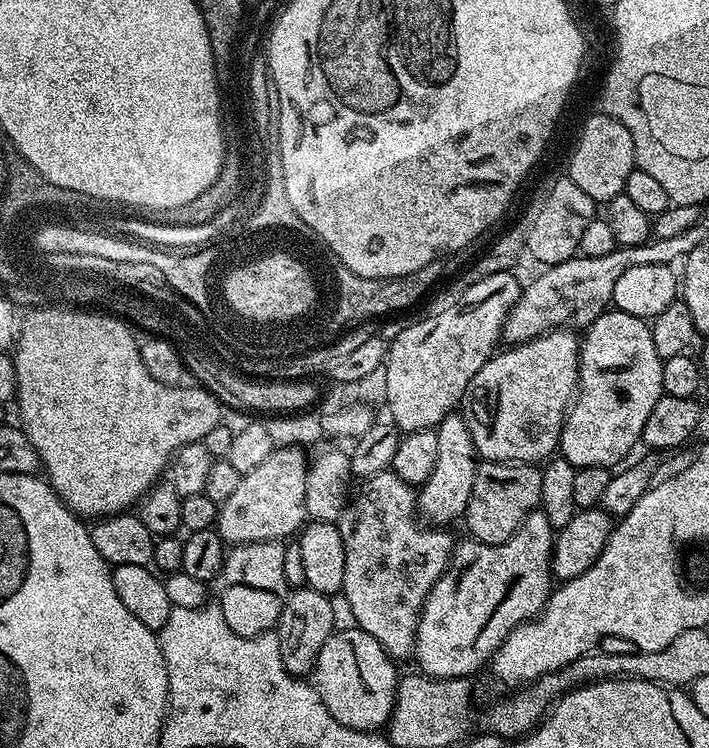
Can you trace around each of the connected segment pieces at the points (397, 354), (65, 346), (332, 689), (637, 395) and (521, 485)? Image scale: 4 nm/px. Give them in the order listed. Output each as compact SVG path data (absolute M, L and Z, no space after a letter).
M509 270L507 272L495 272L490 274L486 278L481 280L473 280L467 286L468 289L453 302L449 308L444 308L441 312L436 312L433 316L428 316L425 320L420 320L417 324L412 324L407 328L407 326L401 327L400 332L393 338L388 346L388 358L385 363L386 368L386 408L390 415L391 423L395 424L397 428L400 429L401 433L407 434L409 432L417 432L423 428L435 429L446 417L453 415L457 411L458 405L463 401L464 397L468 394L468 387L470 382L474 378L474 374L478 374L478 370L482 370L482 366L486 366L486 362L494 355L497 351L498 345L496 343L501 343L504 334L504 323L506 318L510 314L510 310L518 302L520 298L520 293L522 291L521 281L516 281L515 271Z
M47 306L33 307L28 317L23 317L22 327L18 332L18 339L14 345L14 359L16 362L16 399L15 407L20 407L20 420L28 440L34 446L34 450L40 456L43 475L49 484L81 518L103 518L115 516L118 512L129 511L133 506L139 505L144 495L152 488L152 485L165 475L166 469L171 465L176 451L187 444L199 444L206 434L210 434L218 425L222 408L214 402L211 395L206 394L200 386L196 388L184 388L174 384L163 384L158 378L150 378L150 370L142 362L142 354L135 331L123 319L112 314L105 314L100 310L81 310L76 306Z
M355 626L342 628L333 631L332 636L326 638L326 646L318 650L318 662L314 669L314 677L316 676L314 687L318 690L326 710L330 710L330 714L339 724L359 732L376 732L387 725L396 705L396 688L400 685L400 676L398 671L396 672L398 664L388 655L382 642L378 642L378 638L372 637L371 634L366 634L366 630Z
M609 310L602 313L593 324L589 324L583 333L580 347L580 383L570 411L564 418L559 455L569 460L576 469L586 466L612 468L627 461L632 447L641 443L640 435L646 426L646 418L650 418L650 410L654 410L654 402L658 402L658 398L664 395L663 365L658 350L654 350L649 321L634 314Z
M486 460L476 465L474 490L470 490L470 502L466 513L468 528L475 539L483 544L501 544L520 529L530 513L540 508L542 471L530 464L503 464Z

